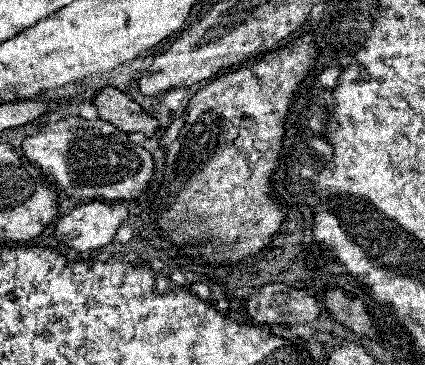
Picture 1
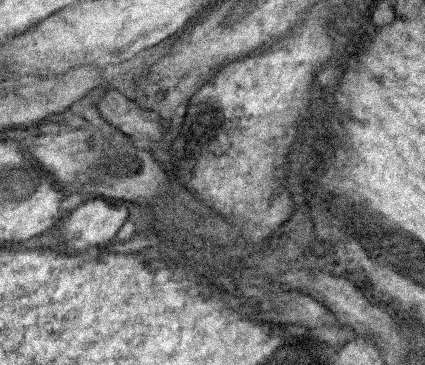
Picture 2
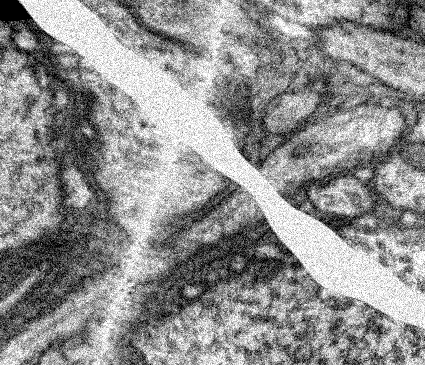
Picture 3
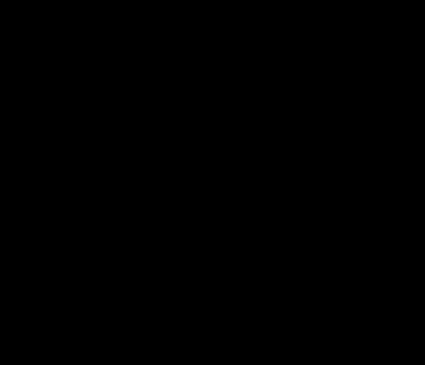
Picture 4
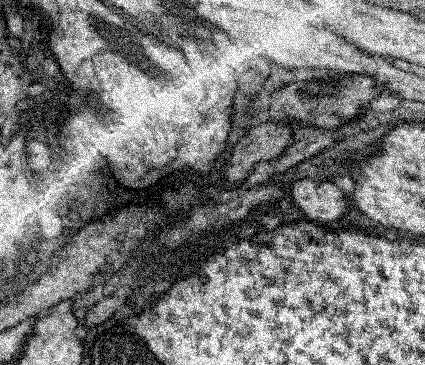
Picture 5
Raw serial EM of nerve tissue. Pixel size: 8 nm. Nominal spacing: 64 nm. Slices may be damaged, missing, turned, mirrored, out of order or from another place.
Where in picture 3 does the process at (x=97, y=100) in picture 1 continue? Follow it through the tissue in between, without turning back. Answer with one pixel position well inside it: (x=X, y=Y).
(x=288, y=113)

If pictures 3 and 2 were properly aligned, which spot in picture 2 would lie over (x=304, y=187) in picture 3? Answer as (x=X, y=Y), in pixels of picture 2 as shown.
(x=130, y=204)

